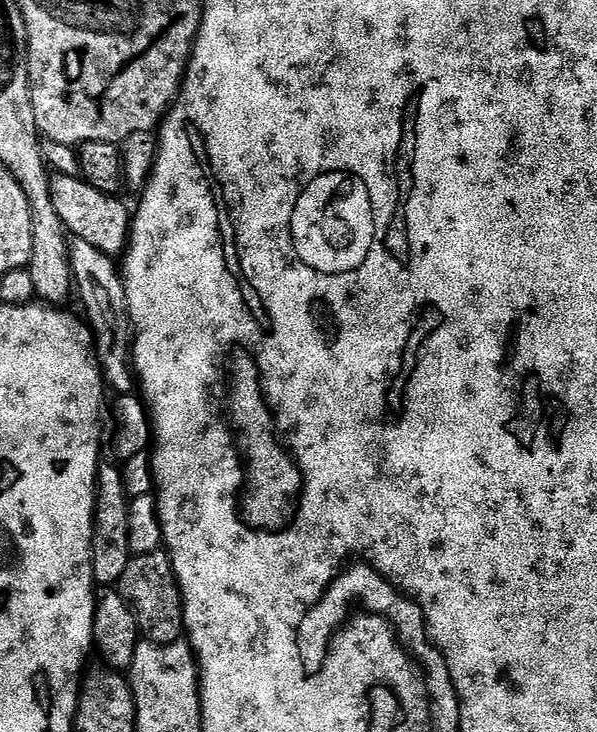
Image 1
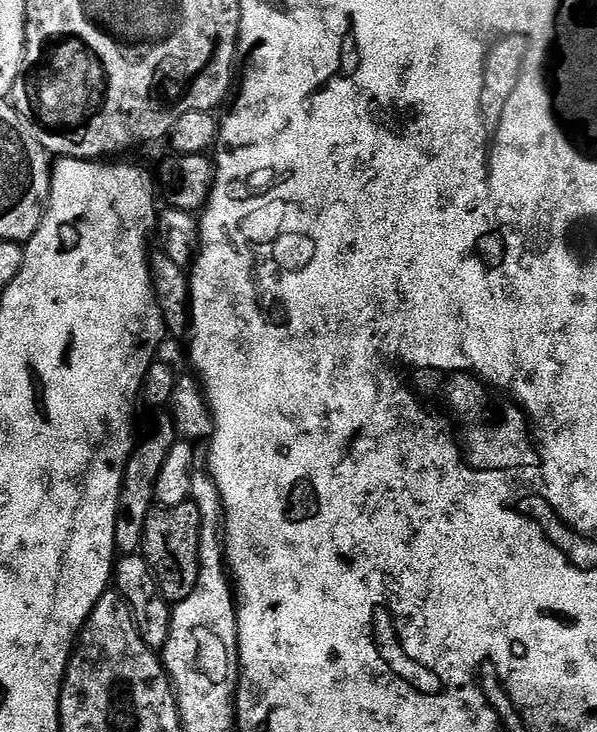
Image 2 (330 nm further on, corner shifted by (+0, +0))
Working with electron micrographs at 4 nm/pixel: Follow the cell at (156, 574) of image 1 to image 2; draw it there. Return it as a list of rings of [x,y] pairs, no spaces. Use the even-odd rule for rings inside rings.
[[[194,503],[169,508],[153,507],[146,518],[144,527],[144,543],[142,555],[145,562],[152,567],[152,577],[160,587],[169,605],[174,606],[186,598],[194,590],[198,582],[198,566],[200,565],[200,511]]]

